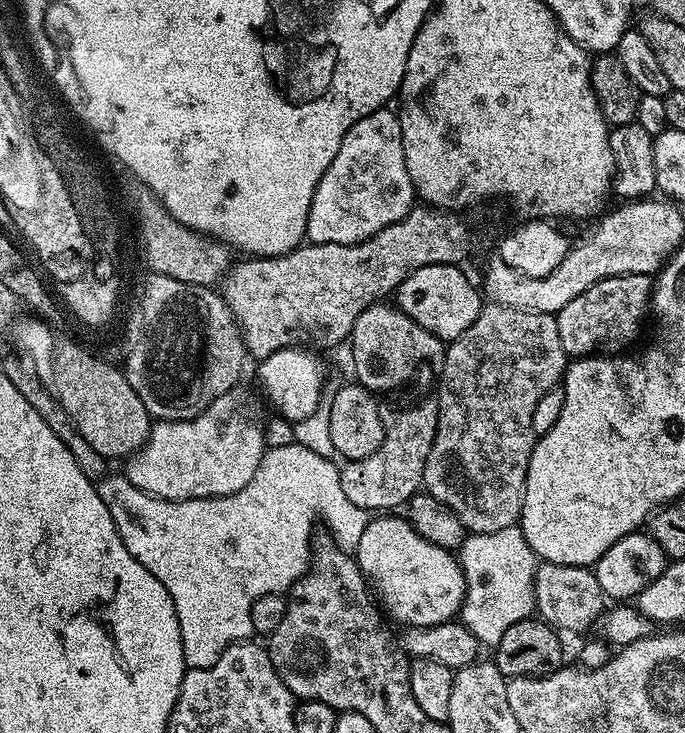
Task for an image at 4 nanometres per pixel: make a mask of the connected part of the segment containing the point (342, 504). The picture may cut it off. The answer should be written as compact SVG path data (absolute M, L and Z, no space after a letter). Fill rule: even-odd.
M321 404L309 418L295 421L293 428L294 442L290 446L268 448L258 470L254 470L254 478L250 478L242 490L229 496L211 496L205 500L157 500L150 493L138 490L138 486L124 474L105 475L96 484L126 550L130 550L133 558L142 562L142 566L166 586L170 598L174 598L174 610L182 630L182 654L188 668L214 666L230 644L247 641L253 635L250 606L254 606L262 594L287 593L297 580L303 578L310 567L312 537L319 516L328 523L325 524L327 531L345 550L356 549L362 530L366 530L369 513L346 498L340 468L327 460L333 459L336 453L330 439L328 405Z

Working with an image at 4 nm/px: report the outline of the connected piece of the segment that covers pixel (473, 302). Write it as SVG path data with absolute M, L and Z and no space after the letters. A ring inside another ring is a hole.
M435 264L414 270L401 282L394 293L395 303L407 316L414 318L418 326L430 330L439 340L457 340L478 318L482 307L482 292L468 281L463 267L454 264Z

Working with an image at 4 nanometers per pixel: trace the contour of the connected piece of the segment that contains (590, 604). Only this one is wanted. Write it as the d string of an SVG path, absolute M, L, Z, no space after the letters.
M541 563L534 578L534 594L539 619L564 634L586 631L606 611L604 591L598 586L598 578L591 567Z

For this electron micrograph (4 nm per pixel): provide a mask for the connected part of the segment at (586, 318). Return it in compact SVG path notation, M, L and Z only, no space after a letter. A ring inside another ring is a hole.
M622 274L614 278L602 278L602 282L594 282L590 290L582 290L578 298L566 302L566 306L555 313L562 350L570 358L623 353L627 344L635 342L644 319L649 319L653 287L652 276Z

